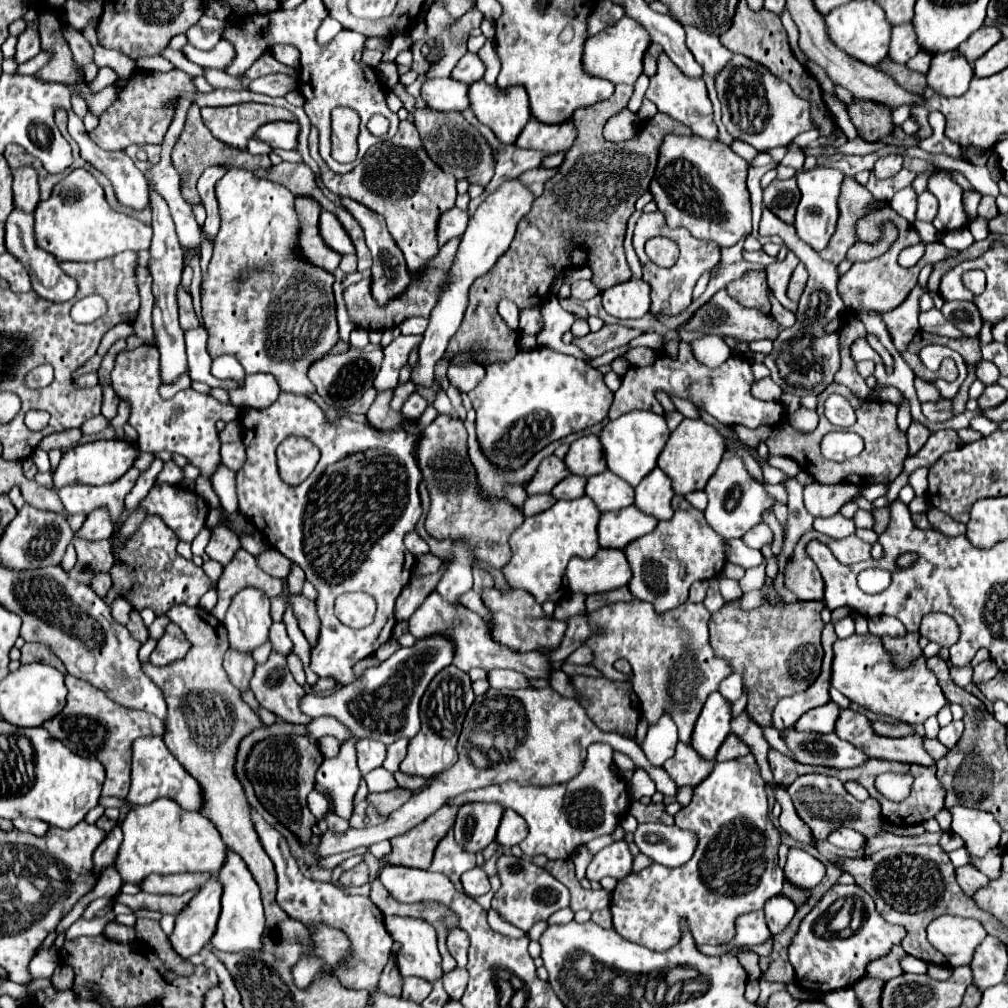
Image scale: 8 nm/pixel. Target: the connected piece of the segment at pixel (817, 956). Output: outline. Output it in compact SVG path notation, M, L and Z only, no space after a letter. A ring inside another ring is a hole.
M834 885L824 895L824 899L806 915L806 919L800 925L798 935L794 937L794 943L790 945L790 955L788 957L790 957L790 963L792 963L794 973L796 973L796 983L802 989L818 993L818 995L824 995L824 993L836 991L836 989L844 989L844 987L852 987L858 979L862 979L866 975L868 963L888 955L894 945L900 945L904 935L906 935L906 929L902 925L886 923L880 917L872 897L862 887L856 887L856 885ZM848 897L862 899L862 903L864 903L862 925L858 927L858 931L854 931L846 939L842 939L842 937L822 937L816 931L816 923L828 913L832 903L836 903L838 899L848 899Z

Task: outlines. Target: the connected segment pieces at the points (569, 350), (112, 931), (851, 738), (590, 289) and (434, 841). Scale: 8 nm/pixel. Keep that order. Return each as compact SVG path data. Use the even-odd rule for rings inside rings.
M550 295L550 299L542 305L542 317L544 317L544 327L536 335L538 345L550 347L550 349L566 353L566 355L574 355L576 359L582 359L582 361L590 361L590 357L584 351L580 351L576 345L562 343L562 335L564 335L564 331L570 331L572 323L576 321L576 315L564 311L560 307L556 295Z
M116 921L108 923L104 933L110 935L110 939L116 939L120 943L130 943L136 939L136 933L134 933L134 927L124 927L124 925L118 925Z
M851 703L850 709L842 709L842 711L840 711L840 715L838 715L838 719L836 719L834 733L836 733L840 739L844 739L844 741L848 741L848 743L852 743L852 745L856 745L856 747L860 747L866 755L872 755L872 757L876 757L876 759L902 761L902 763L920 763L920 765L934 765L934 759L930 759L930 755L924 751L922 739L920 739L918 735L900 737L900 739L882 737L882 735L878 735L878 733L872 731L872 725L870 725L870 721L868 721L864 715L869 720L881 719L891 723L897 722L891 717L877 715L868 709L864 709L864 707L860 707L860 705L856 703ZM854 711L859 713L854 713ZM860 713L863 715L860 715Z
M574 281L572 283L572 297L578 299L578 301L592 299L598 293L600 293L600 289L592 281Z
M440 807L434 815L430 815L424 823L416 825L406 835L392 839L392 851L380 859L380 869L386 865L402 865L414 869L428 869L432 863L432 855L440 839L454 825L458 807Z

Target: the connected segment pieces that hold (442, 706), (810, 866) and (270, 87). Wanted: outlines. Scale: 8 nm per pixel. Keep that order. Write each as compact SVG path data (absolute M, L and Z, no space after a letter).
M450 665L444 671L440 671L432 683L428 685L422 703L420 703L420 721L422 721L422 729L416 737L410 739L408 745L408 755L400 765L400 771L406 775L418 775L424 779L430 779L434 775L438 775L440 771L452 767L458 759L456 753L456 741L462 729L462 721L466 717L468 707L474 701L474 691L470 687L470 677L468 673L460 671L458 667Z
M792 847L788 851L784 875L790 883L796 883L798 887L816 887L822 881L824 873L826 873L826 867L808 851L798 847Z
M274 73L274 75L266 75L266 77L250 81L248 89L254 93L270 95L270 97L284 97L288 91L294 89L294 85L296 85L294 77L284 73Z

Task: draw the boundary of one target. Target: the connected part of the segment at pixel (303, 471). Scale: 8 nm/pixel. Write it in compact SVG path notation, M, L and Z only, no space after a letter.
M288 437L278 447L278 473L288 485L302 483L316 467L320 451L310 439Z

